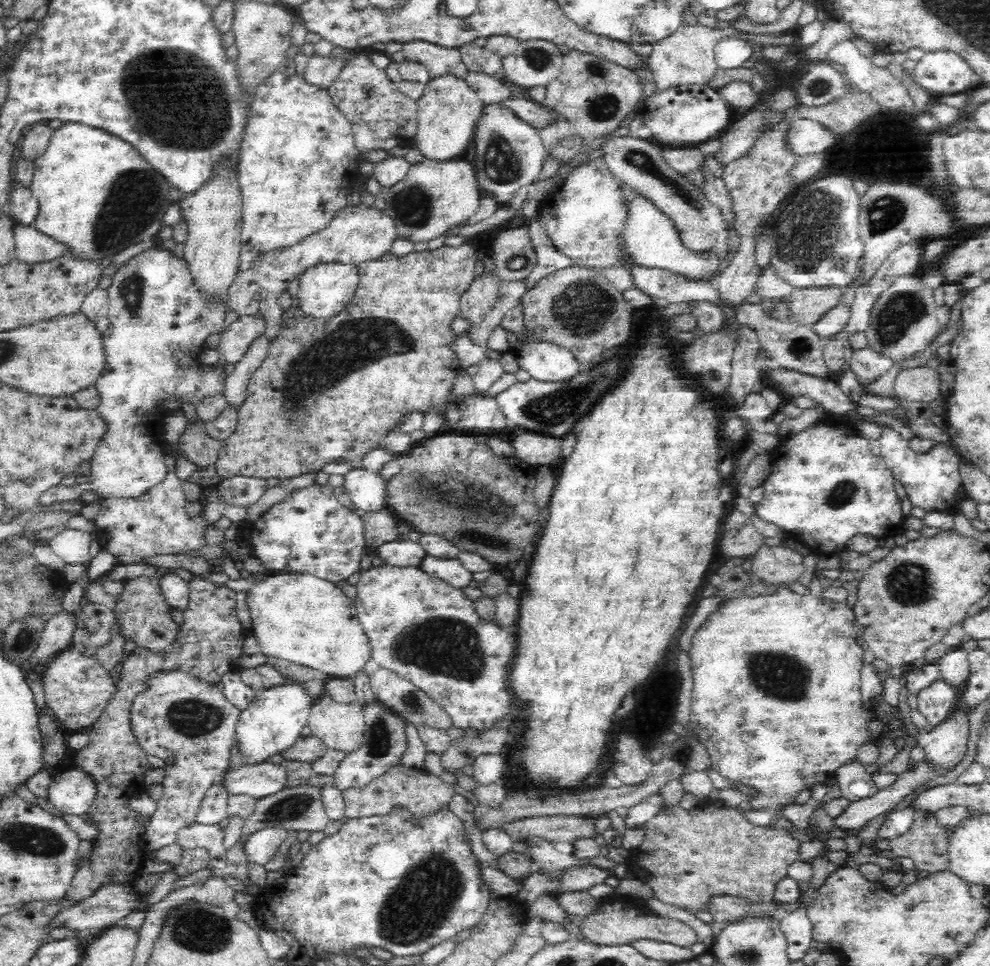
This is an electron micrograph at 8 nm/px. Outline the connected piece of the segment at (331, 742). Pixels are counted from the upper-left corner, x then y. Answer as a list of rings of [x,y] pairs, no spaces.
[[[324,695],[322,699],[312,704],[307,718],[307,726],[311,734],[318,737],[329,750],[350,753],[360,746],[363,738],[365,720],[359,706],[350,704],[340,704],[329,695]]]

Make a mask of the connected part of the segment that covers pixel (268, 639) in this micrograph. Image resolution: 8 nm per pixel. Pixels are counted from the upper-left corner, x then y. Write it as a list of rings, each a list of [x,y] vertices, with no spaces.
[[[308,572],[269,575],[248,590],[246,603],[253,624],[250,631],[267,657],[320,670],[328,679],[352,680],[373,659],[371,641],[359,622],[354,601],[324,577]]]

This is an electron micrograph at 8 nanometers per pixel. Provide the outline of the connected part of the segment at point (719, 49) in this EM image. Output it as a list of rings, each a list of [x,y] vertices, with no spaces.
[[[724,35],[716,43],[715,57],[718,69],[738,68],[751,58],[751,44],[735,35]]]

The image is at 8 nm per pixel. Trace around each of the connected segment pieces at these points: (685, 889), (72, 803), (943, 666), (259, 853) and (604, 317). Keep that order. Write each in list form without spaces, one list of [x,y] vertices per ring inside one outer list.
[[[718,800],[705,802],[690,810],[680,806],[666,810],[663,807],[644,825],[644,842],[635,849],[632,847],[626,861],[628,875],[646,882],[662,903],[683,908],[693,914],[703,911],[704,904],[711,896],[742,897],[756,904],[770,902],[778,882],[788,876],[788,867],[800,860],[801,841],[790,833],[791,830],[756,826],[740,813],[739,807],[726,808]]]
[[[78,768],[54,775],[45,798],[63,814],[84,814],[93,803],[95,784],[91,776]]]
[[[961,647],[954,648],[938,662],[939,678],[962,697],[968,689],[970,679],[969,654]]]
[[[282,825],[261,828],[250,834],[244,844],[248,864],[265,865],[274,858],[274,851],[288,838],[288,829]]]
[[[571,266],[571,268],[550,274],[542,278],[538,285],[528,290],[521,298],[524,305],[523,322],[526,329],[532,329],[538,337],[554,341],[574,353],[576,359],[583,365],[595,362],[608,349],[626,345],[631,336],[632,310],[624,300],[624,295],[614,289],[597,269],[586,266]]]

